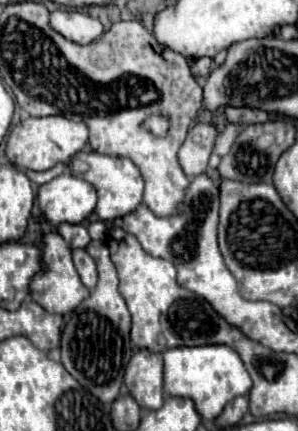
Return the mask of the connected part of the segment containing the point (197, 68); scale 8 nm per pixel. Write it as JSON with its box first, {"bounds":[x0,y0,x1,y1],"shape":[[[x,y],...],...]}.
{"bounds":[189,57,211,79],"shape":[[[201,57],[201,59],[195,59],[195,61],[189,63],[189,71],[197,79],[205,77],[209,73],[209,69],[211,69],[211,59],[209,57]]]}

